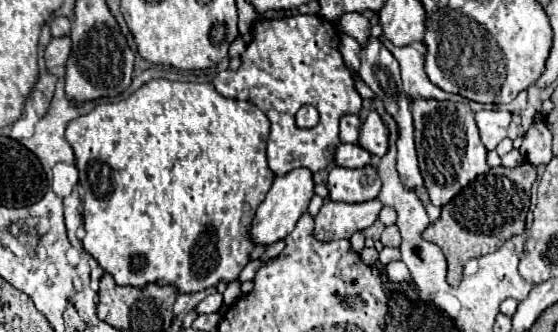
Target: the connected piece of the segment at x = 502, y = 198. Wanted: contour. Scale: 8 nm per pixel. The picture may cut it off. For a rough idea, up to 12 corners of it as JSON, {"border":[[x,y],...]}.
{"border":[[536,166],[490,168],[422,238],[464,262],[524,232]]}

